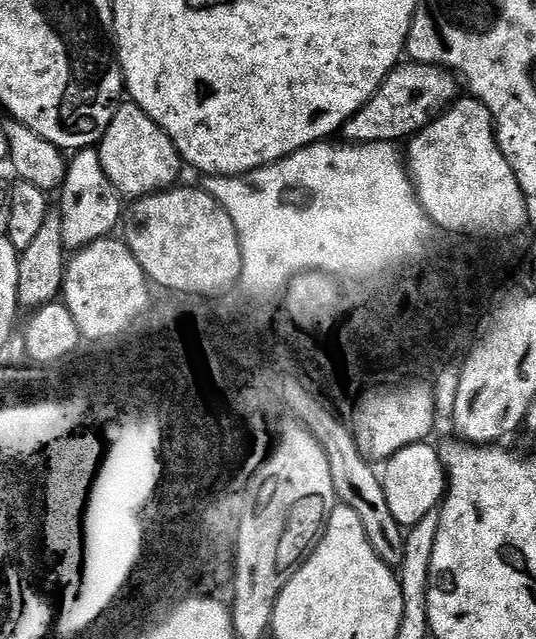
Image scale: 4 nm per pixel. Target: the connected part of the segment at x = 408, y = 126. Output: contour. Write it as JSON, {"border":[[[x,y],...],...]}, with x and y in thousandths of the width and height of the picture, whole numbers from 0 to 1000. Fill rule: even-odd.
{"border":[[[761,97],[735,106],[726,121],[674,172],[646,191],[640,213],[659,224],[748,222],[793,203],[853,155],[853,117],[825,105]]]}

